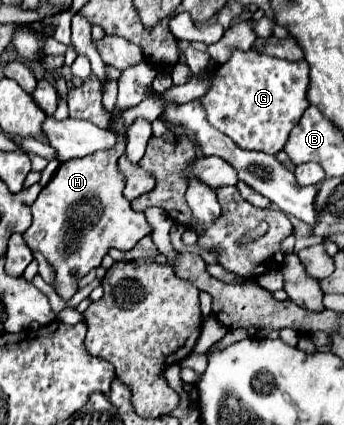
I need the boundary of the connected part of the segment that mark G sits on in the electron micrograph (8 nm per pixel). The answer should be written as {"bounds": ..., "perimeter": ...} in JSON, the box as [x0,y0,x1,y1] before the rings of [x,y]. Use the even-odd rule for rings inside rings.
{"bounds":[200,51,308,153],"perimeter":[[[232,51],[230,61],[216,67],[212,83],[200,103],[212,127],[228,135],[240,149],[278,153],[282,151],[292,127],[308,109],[308,63],[282,61],[256,51]]]}

